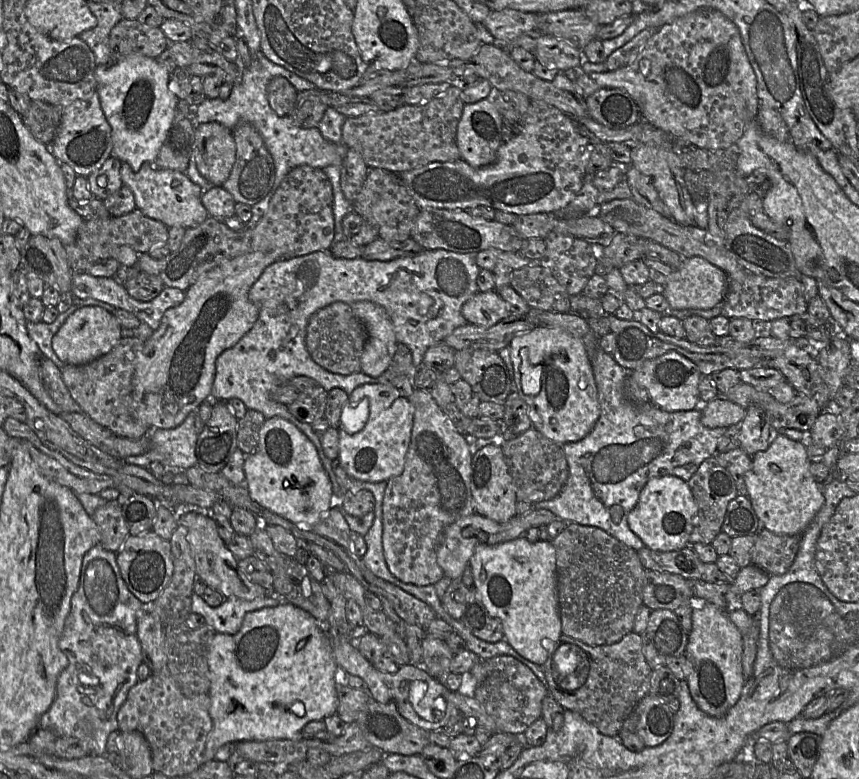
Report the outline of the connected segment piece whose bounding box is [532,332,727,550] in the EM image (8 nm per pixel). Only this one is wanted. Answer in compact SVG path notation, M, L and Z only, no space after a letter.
M589 332L583 338L597 387L600 417L591 432L583 439L561 445L567 460L569 476L560 493L550 499L532 503L534 509L546 509L567 523L594 526L607 532L626 546L635 550L645 547L642 540L631 531L628 514L636 506L641 490L655 477L674 475L688 481L701 463L717 453L717 445L725 433L725 427L707 428L701 423L701 409L667 412L652 403L636 404L625 393L628 371L598 344L598 336Z

